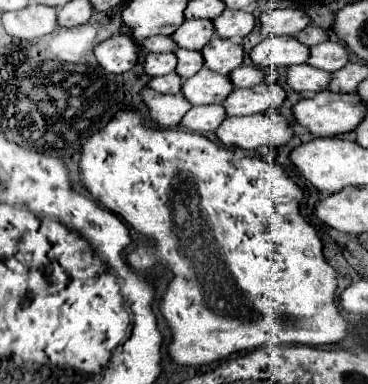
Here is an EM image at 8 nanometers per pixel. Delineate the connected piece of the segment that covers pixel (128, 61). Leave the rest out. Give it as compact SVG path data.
M112 36L104 42L100 42L94 48L94 56L98 64L112 74L122 74L130 70L138 60L138 44L130 36Z

